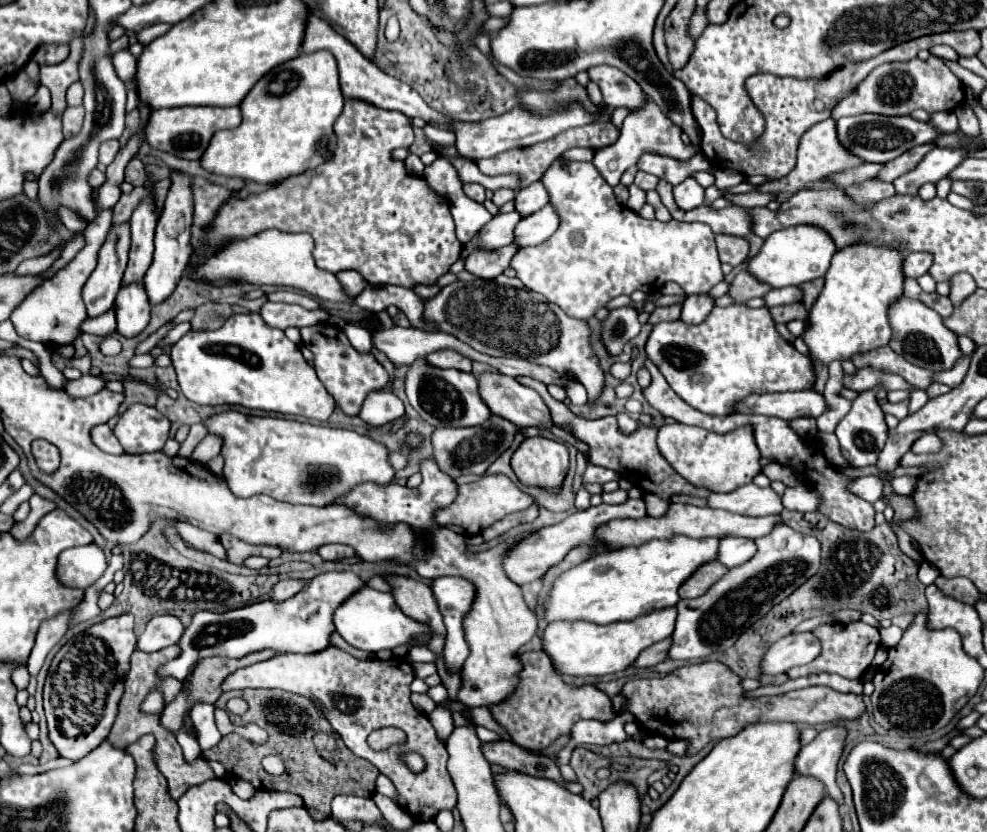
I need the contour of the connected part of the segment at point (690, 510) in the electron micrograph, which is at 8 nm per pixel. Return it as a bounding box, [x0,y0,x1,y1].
[597,504,781,550]

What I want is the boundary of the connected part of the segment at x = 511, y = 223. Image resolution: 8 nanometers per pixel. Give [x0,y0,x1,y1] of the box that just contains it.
[461,212,521,258]

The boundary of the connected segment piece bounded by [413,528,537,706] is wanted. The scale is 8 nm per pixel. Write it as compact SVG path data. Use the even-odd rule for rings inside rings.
M435 528L431 532L431 536L427 538L429 544L433 546L433 550L429 552L429 558L427 560L415 560L413 562L413 568L419 572L421 578L429 578L429 580L435 580L439 576L463 576L467 580L471 580L475 584L475 590L477 590L477 596L475 596L475 602L471 606L471 612L465 616L465 638L469 642L469 648L471 648L471 654L469 658L465 660L463 664L463 688L459 692L459 700L463 704L469 704L469 706L493 706L497 702L503 702L507 696L511 696L519 684L519 672L521 672L521 660L517 658L517 650L527 644L531 640L531 636L537 632L537 616L527 608L527 604L523 602L523 596L521 596L521 590L515 582L511 582L503 570L503 558L509 550L513 550L527 533L520 533L516 536L511 536L503 542L499 542L495 548L491 550L485 550L485 552L469 552L467 546L465 546L465 536L461 534L455 534L447 528Z

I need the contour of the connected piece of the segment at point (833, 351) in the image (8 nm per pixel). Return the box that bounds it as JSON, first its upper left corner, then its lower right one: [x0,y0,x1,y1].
[803,244,903,364]

